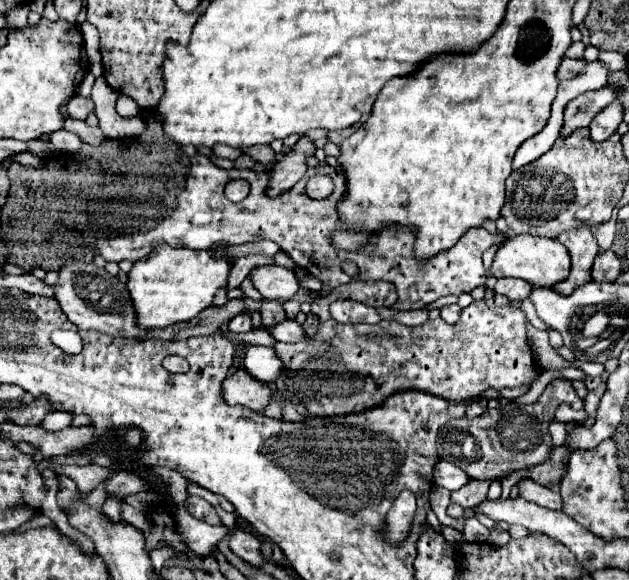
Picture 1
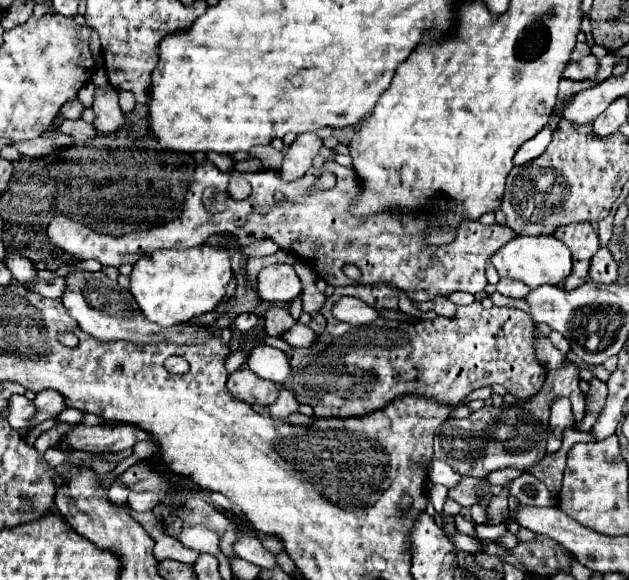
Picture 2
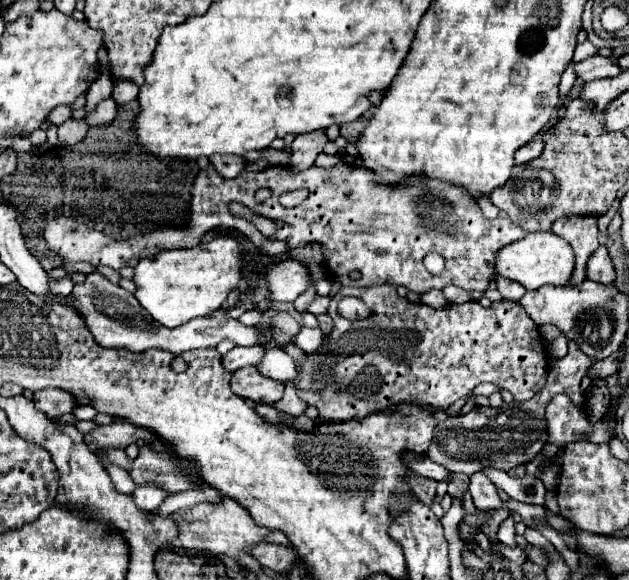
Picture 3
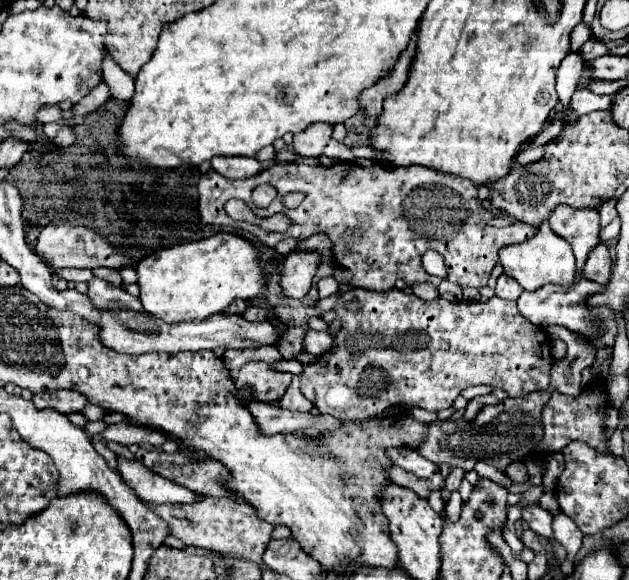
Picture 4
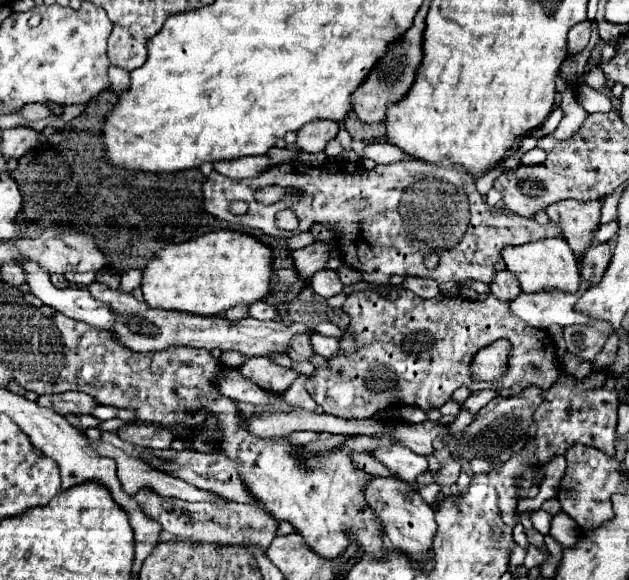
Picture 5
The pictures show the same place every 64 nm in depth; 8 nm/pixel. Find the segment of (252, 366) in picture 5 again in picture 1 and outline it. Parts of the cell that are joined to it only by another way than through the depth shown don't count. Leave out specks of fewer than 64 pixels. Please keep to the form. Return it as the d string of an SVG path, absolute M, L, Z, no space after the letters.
M234 370L224 380L224 402L232 406L246 406L254 412L262 412L270 402L272 390L252 378L246 370Z

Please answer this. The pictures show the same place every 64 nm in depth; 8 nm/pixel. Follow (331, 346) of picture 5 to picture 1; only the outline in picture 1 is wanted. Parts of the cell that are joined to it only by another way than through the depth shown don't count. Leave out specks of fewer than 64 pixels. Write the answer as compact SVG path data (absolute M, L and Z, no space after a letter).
M284 320L284 322L278 322L270 328L266 328L268 334L278 340L278 342L298 342L300 338L304 338L304 332L302 332L302 326L296 324L294 320Z

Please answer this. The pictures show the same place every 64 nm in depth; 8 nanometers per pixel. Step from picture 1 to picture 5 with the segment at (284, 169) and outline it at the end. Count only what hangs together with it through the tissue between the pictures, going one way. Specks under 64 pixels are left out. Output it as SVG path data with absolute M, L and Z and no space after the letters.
M314 120L314 122L308 122L304 128L298 130L296 134L296 148L300 152L322 152L328 144L328 140L332 140L338 132L338 122L332 122L332 120Z

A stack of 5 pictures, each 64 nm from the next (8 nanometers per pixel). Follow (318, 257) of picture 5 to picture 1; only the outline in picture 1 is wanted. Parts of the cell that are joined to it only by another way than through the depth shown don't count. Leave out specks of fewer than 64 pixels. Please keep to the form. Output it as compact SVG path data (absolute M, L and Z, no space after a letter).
M262 266L250 272L252 286L264 296L272 300L290 300L298 292L298 282L292 270L282 266Z

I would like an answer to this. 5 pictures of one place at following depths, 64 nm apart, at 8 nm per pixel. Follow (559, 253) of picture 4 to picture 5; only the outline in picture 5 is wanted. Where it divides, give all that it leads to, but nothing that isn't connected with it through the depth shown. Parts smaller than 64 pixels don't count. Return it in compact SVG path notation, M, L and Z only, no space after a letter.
M560 236L544 238L532 244L522 246L508 246L502 252L502 260L506 262L506 270L510 270L524 292L540 292L548 288L560 288L564 292L576 292L580 286L580 274L578 274L578 260L574 252L568 248L568 242Z

